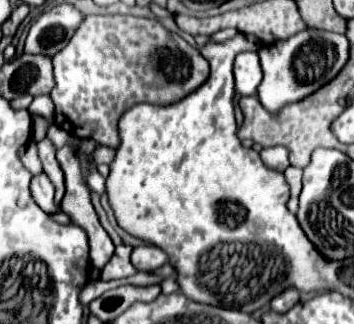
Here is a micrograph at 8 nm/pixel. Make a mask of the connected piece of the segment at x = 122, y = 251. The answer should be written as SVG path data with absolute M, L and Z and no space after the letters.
M129 245L115 247L115 255L101 271L101 279L111 281L111 279L125 279L125 277L135 275L137 269L131 263L131 251L133 251L133 247L129 247Z

